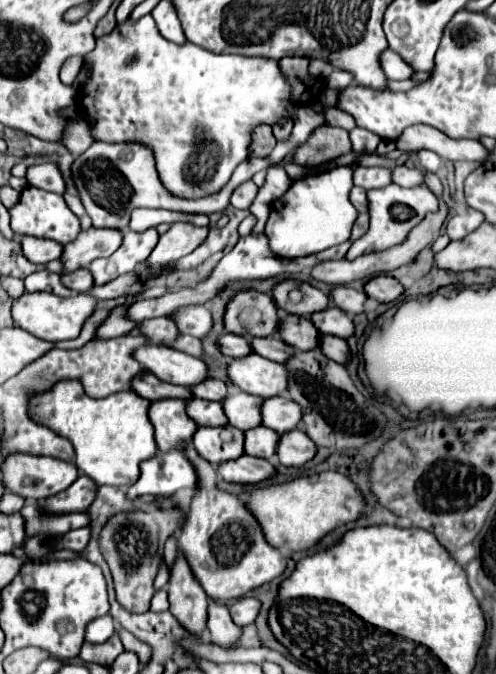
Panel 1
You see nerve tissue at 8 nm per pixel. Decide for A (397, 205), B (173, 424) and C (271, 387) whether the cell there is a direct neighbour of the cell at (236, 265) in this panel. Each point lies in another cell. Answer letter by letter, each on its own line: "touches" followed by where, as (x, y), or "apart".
A: touches (367, 227)
B: apart
C: apart

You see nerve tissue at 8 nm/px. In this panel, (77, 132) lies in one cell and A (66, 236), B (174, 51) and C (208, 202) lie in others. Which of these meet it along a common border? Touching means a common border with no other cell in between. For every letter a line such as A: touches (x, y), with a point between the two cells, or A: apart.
A: apart
B: touches (90, 125)
C: touches (85, 149)

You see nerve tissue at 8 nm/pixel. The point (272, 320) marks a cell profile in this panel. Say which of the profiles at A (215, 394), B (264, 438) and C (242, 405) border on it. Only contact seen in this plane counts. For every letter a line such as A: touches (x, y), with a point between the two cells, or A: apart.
A: apart
B: apart
C: apart

